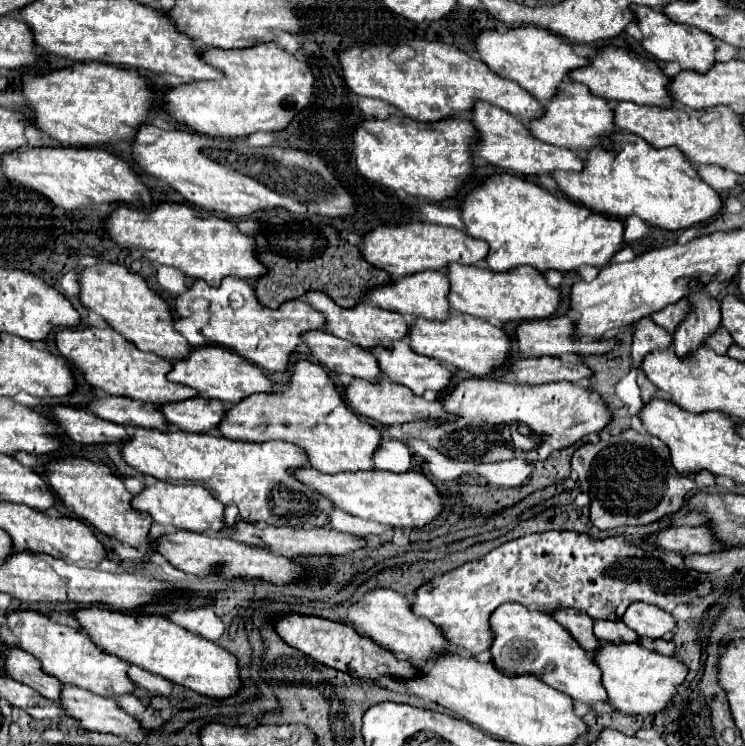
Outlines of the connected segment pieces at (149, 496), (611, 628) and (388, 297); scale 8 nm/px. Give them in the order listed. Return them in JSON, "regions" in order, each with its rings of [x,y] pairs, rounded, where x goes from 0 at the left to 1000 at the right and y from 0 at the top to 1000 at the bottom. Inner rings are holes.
{"regions":[[[[209,643],[207,649],[199,649],[193,660],[180,665],[177,678],[188,686],[196,686],[204,692],[207,700],[220,702],[220,705],[234,705],[239,710],[252,710],[252,713],[295,713],[301,708],[301,676],[290,673],[279,662],[277,654],[266,649],[250,649],[250,651],[226,651],[226,646]]],[[[800,834],[797,850],[803,858],[819,861],[819,863],[832,863],[832,861],[846,863],[859,858],[859,853],[851,845],[846,845],[838,834]]],[[[572,362],[564,367],[553,367],[550,373],[537,373],[526,383],[515,383],[510,389],[499,389],[494,394],[494,405],[507,408],[515,416],[534,418],[545,426],[572,426],[572,429],[599,429],[604,424],[604,408],[601,408],[601,391],[604,391],[604,378],[596,365],[585,362]]]]}

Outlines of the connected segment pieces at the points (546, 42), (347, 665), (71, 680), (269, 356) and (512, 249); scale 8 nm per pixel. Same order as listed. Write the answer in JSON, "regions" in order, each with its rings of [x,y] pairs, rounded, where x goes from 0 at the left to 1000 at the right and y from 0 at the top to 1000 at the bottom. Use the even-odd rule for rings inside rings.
{"regions":[[[[698,35],[677,46],[666,40],[647,43],[639,48],[639,67],[644,78],[655,86],[655,91],[660,91],[666,99],[674,99],[674,105],[695,110],[725,137],[741,134],[746,121],[752,118],[752,110],[762,105],[768,94],[792,86],[789,78],[781,78],[768,67],[765,56],[719,35]]],[[[381,826],[370,831],[370,847],[384,858],[384,863],[405,871],[411,879],[432,887],[435,893],[443,893],[456,901],[467,901],[472,909],[481,912],[499,912],[507,914],[513,906],[521,909],[540,909],[550,912],[564,903],[558,893],[553,893],[545,885],[534,885],[526,874],[507,866],[499,855],[483,853],[472,839],[443,834],[424,826]]],[[[16,820],[11,823],[11,842],[30,861],[30,869],[51,882],[64,903],[75,903],[81,914],[121,925],[132,933],[145,933],[148,925],[153,933],[180,930],[183,917],[172,906],[172,887],[140,874],[113,847],[75,836],[54,820]]],[[[301,373],[295,386],[279,383],[274,375],[260,375],[258,386],[250,394],[239,397],[234,405],[234,416],[239,425],[254,425],[264,418],[262,408],[274,406],[281,428],[270,446],[290,458],[293,464],[322,475],[325,480],[336,483],[338,488],[360,496],[360,499],[384,499],[392,488],[392,475],[408,469],[405,448],[416,442],[430,442],[438,434],[435,421],[419,413],[405,399],[400,405],[384,405],[376,416],[362,416],[352,410],[344,399],[344,391],[333,375],[322,373]],[[281,406],[281,414],[278,408]]],[[[671,233],[636,249],[623,263],[617,282],[626,311],[658,327],[652,354],[663,365],[682,365],[703,354],[725,365],[770,365],[784,354],[811,359],[821,343],[840,330],[835,295],[803,287],[762,265],[744,263],[695,236]]]]}

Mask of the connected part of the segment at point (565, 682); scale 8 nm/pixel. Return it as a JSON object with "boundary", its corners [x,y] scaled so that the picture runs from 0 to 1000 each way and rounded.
{"boundary":[[[687,807],[682,812],[671,812],[671,818],[660,823],[660,845],[666,847],[666,858],[658,869],[660,887],[674,903],[714,903],[725,914],[733,914],[736,920],[789,946],[800,941],[816,941],[813,925],[805,912],[808,901],[800,893],[797,882],[787,871],[781,871],[768,850],[757,839],[752,839],[738,823],[725,823]]]}

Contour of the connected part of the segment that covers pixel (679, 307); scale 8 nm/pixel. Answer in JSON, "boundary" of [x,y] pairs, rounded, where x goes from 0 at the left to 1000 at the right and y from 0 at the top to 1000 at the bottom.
{"boundary":[[[918,399],[918,405],[907,405],[907,408],[902,408],[902,410],[894,410],[894,413],[886,416],[883,421],[875,421],[875,429],[878,429],[883,437],[894,440],[899,448],[905,448],[907,440],[913,437],[913,432],[923,424],[926,413],[929,413],[929,402],[921,402],[921,399]]]}

